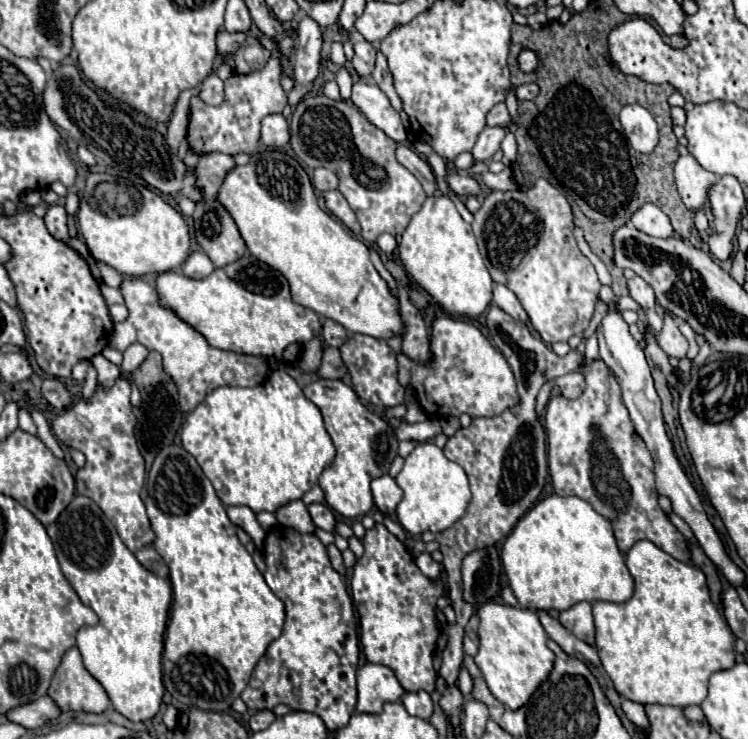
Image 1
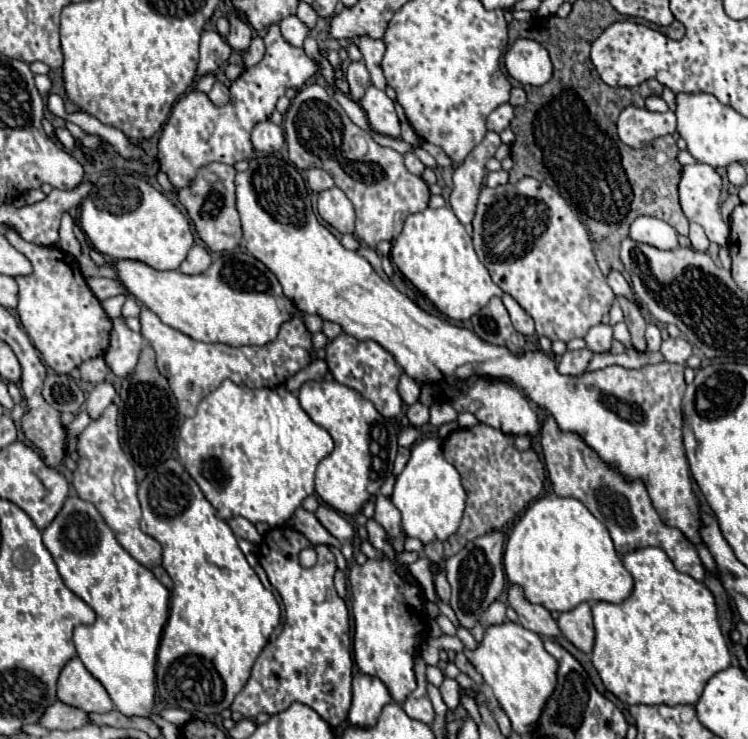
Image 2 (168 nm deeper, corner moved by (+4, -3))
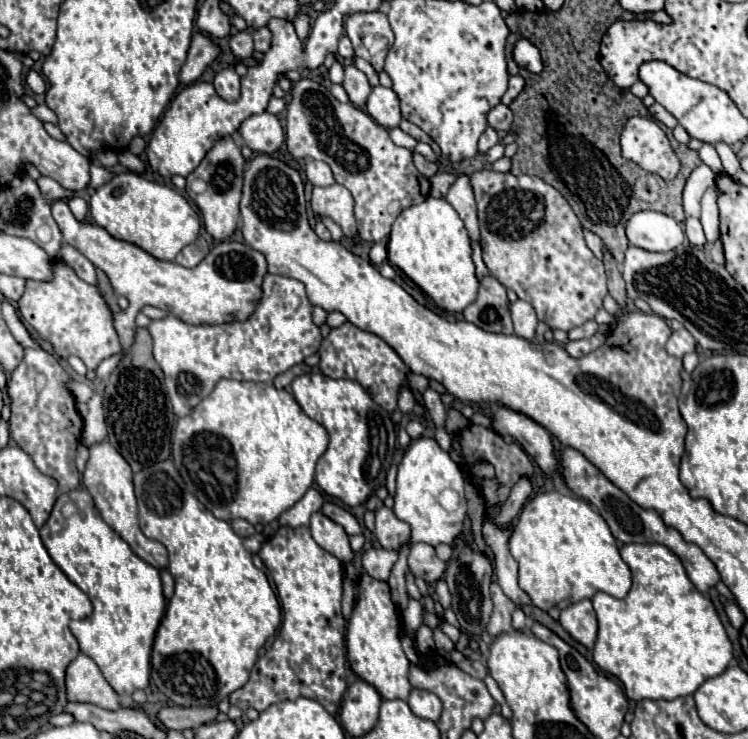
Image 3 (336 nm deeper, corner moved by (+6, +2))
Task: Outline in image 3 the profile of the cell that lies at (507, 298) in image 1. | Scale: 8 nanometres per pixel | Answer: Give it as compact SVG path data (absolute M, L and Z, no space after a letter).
M516 300L514 304L510 304L510 312L512 312L512 322L514 322L516 336L532 340L534 334L536 334L536 324L538 324L534 308L524 300Z

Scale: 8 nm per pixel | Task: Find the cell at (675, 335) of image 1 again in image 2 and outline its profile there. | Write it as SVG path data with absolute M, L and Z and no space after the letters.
M670 337L662 343L660 353L670 363L686 363L686 359L692 355L692 345L684 337L678 337L678 339Z

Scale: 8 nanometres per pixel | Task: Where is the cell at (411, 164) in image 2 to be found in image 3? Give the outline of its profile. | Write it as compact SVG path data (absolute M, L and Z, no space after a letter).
M418 152L412 154L412 160L414 160L414 166L418 168L418 172L424 174L424 176L428 176L428 178L434 176L436 170L438 170L438 166L436 166L434 162L428 162L428 160L426 160L422 154L418 154Z

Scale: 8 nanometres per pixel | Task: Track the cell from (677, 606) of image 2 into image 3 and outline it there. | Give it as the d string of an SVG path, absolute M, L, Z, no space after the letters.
M624 544L620 548L622 560L632 570L632 590L624 600L598 592L592 598L598 616L598 640L592 648L592 658L600 670L616 676L630 700L674 700L678 696L694 694L696 688L718 674L722 674L732 660L732 644L714 610L710 598L700 594L690 582L680 558L662 544Z

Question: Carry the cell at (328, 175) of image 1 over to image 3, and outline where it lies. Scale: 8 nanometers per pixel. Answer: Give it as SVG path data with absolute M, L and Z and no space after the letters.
M308 160L306 164L306 178L310 184L314 186L330 186L334 184L334 176L330 172L330 168L324 162L316 162L316 160Z

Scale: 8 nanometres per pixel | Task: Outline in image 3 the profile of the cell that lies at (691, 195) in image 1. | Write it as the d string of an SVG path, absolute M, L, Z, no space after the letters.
M700 164L686 180L684 186L684 212L686 216L700 218L700 198L706 192L706 188L716 184L718 174L712 172L706 164Z

